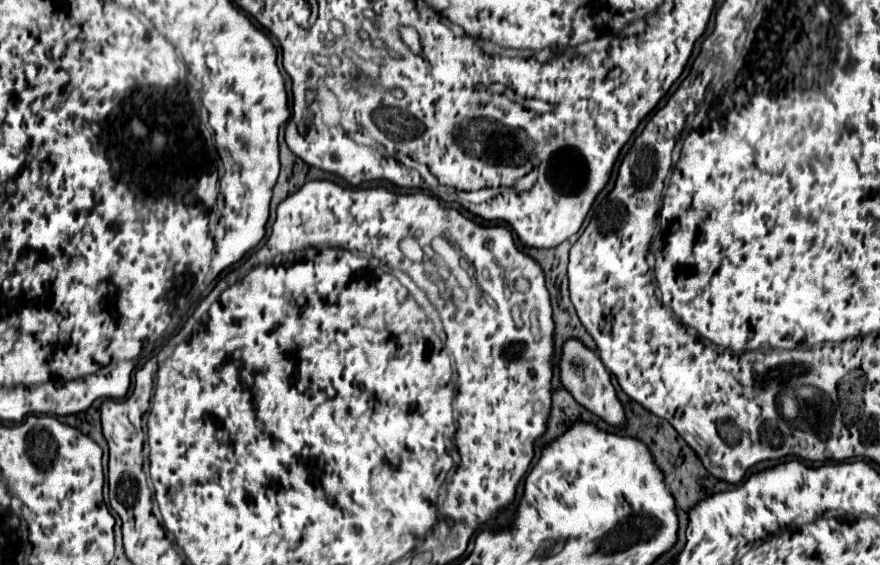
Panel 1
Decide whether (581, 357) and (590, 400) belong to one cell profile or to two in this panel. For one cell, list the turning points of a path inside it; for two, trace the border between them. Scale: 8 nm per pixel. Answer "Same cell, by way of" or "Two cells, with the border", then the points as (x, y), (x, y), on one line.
Same cell, by way of (597, 397)

